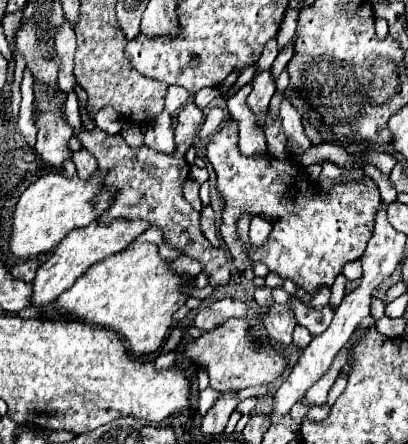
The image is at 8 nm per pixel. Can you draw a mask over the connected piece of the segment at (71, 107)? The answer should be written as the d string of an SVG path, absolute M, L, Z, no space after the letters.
M69 92L67 94L65 109L65 119L68 124L75 130L82 129L82 120L79 113L78 97L75 93Z

